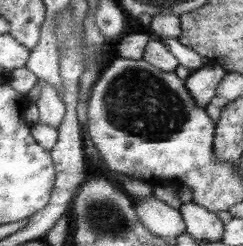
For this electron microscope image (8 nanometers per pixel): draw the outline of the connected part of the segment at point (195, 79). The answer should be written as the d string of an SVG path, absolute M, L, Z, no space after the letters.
M209 63L197 71L191 72L192 76L184 82L187 91L194 96L195 105L198 108L207 108L216 96L218 85L226 74L224 66L217 63Z

